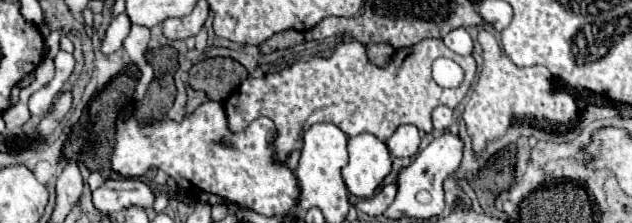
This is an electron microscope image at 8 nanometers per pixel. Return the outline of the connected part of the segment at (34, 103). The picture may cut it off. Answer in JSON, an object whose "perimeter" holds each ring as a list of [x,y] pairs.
{"perimeter":[[[59,52],[55,56],[55,62],[59,62],[55,78],[47,86],[43,86],[41,90],[33,92],[31,98],[29,98],[29,112],[31,112],[31,116],[45,116],[51,110],[55,96],[63,90],[63,84],[67,80],[67,76],[71,74],[71,68],[73,68],[73,56],[71,54]]]}

